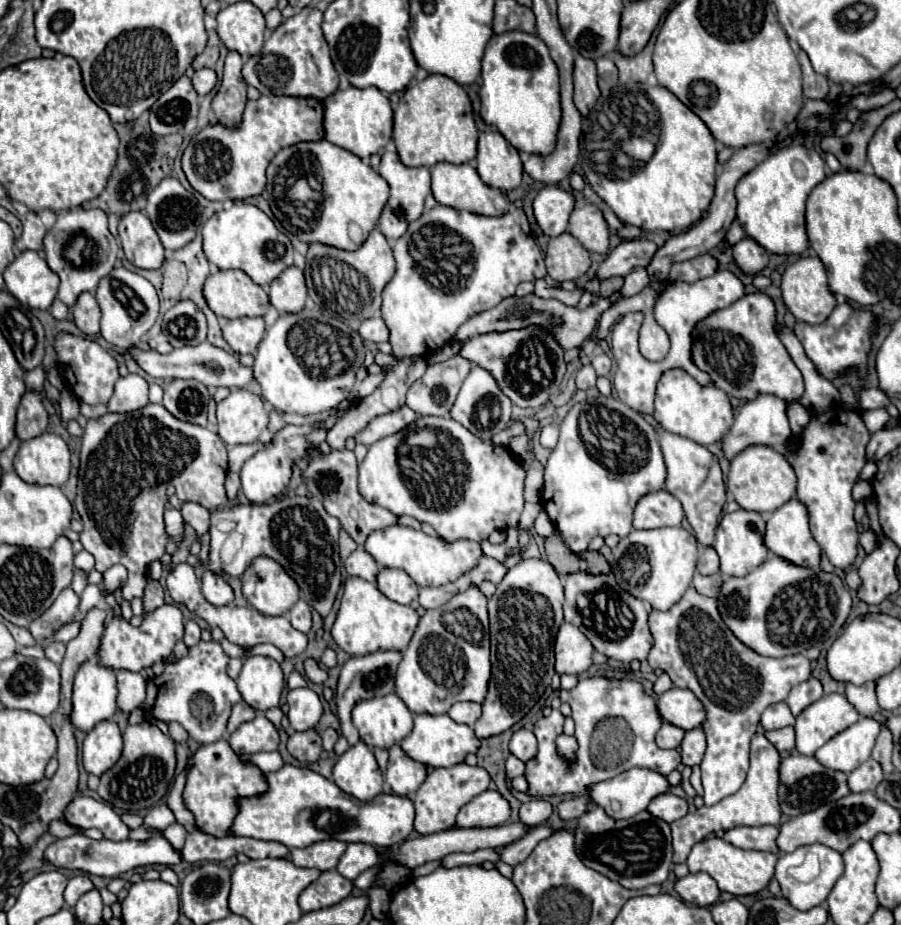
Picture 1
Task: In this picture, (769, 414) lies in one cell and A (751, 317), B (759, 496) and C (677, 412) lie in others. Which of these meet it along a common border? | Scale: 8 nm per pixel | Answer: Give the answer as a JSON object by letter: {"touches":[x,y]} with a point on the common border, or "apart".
{"A":{"touches":[765,394]},"B":{"touches":[758,444]},"C":{"touches":[731,424]}}

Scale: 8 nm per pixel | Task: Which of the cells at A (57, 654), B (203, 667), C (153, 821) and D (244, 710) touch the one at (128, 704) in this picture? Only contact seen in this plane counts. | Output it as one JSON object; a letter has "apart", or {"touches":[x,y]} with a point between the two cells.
{"A":"apart","B":{"touches":[145,694]},"C":"apart","D":"apart"}

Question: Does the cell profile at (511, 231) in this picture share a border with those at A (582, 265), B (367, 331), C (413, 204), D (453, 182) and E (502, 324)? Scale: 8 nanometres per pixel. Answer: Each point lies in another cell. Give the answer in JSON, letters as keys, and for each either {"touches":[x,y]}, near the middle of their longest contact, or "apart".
{"A":{"touches":[545,268]},"B":{"touches":[386,326]},"C":{"touches":[408,227]},"D":{"touches":[458,209]},"E":{"touches":[481,311]}}

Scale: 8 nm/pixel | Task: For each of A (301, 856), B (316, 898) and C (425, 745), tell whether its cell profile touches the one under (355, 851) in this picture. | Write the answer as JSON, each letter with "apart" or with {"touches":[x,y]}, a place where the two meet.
{"A":{"touches":[341,856]},"B":{"touches":[343,876]},"C":"apart"}

